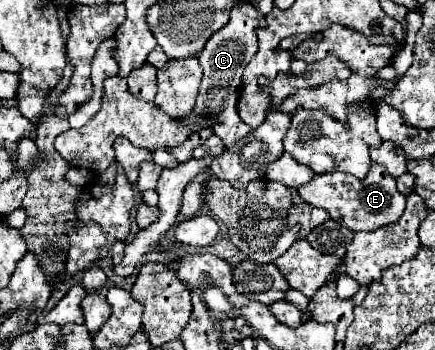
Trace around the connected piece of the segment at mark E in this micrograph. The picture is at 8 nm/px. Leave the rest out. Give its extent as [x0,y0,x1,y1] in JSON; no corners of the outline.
[297,163,405,231]

